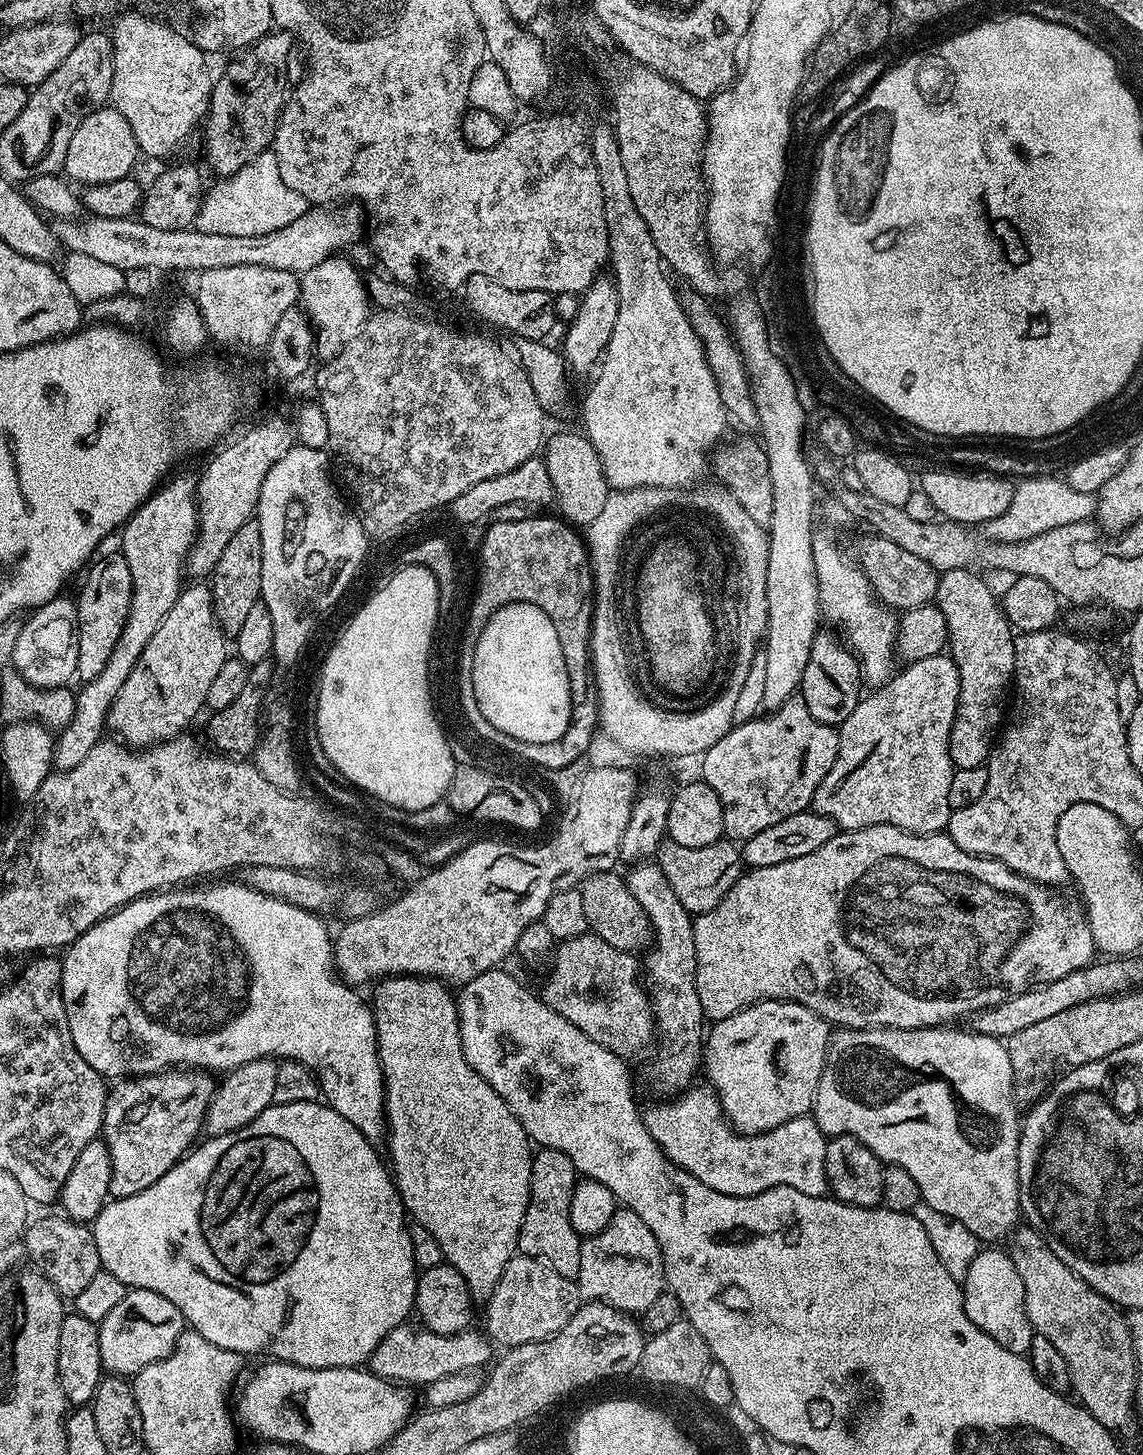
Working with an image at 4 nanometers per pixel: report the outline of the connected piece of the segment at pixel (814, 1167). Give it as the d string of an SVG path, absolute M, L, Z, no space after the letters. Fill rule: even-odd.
M689 1087L675 1098L665 1099L664 1104L652 1104L643 1109L644 1125L650 1130L650 1138L658 1142L664 1157L674 1162L682 1170L694 1174L698 1182L710 1186L710 1190L718 1190L718 1194L731 1196L753 1196L762 1194L762 1190L770 1190L774 1186L794 1186L794 1190L802 1190L802 1194L822 1196L829 1191L826 1178L826 1146L829 1137L817 1126L811 1115L799 1116L790 1122L782 1122L769 1132L753 1132L745 1134L736 1131L728 1123L720 1102L711 1087Z

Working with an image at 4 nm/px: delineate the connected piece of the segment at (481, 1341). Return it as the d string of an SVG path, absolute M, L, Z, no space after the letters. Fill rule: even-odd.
M399 1324L397 1328L390 1330L390 1334L386 1334L383 1342L376 1347L370 1361L370 1370L375 1376L401 1386L427 1386L438 1379L449 1378L450 1375L483 1369L483 1364L487 1365L493 1359L493 1345L483 1331L480 1333L465 1330L457 1336L443 1336L434 1334L429 1328L413 1324Z

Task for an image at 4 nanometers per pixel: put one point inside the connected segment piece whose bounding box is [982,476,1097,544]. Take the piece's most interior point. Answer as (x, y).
(1040, 503)

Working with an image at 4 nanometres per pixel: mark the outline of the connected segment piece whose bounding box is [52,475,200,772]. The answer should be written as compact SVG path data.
M175 476L165 479L151 498L128 519L128 523L123 525L119 533L119 551L126 558L126 566L130 566L132 579L130 610L122 634L114 644L110 658L104 663L102 674L98 674L98 678L93 680L83 681L79 685L80 690L75 693L73 717L68 725L59 729L56 736L56 749L52 751L53 769L69 772L100 743L106 732L110 706L125 685L126 678L130 677L130 672L146 649L147 642L157 633L158 626L162 625L166 614L169 614L175 600L179 598L182 589L180 575L185 575L188 555L196 542L200 510L196 507L197 477Z

